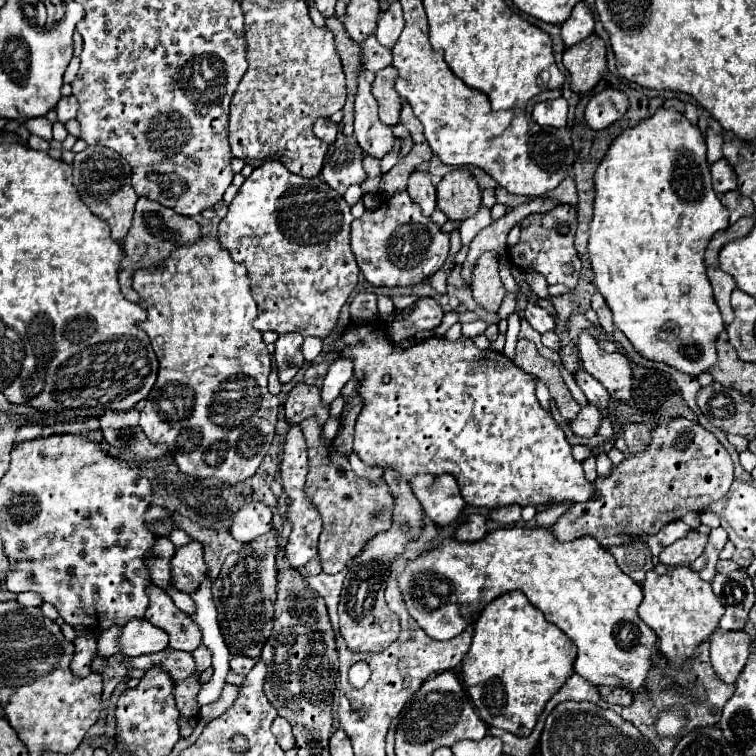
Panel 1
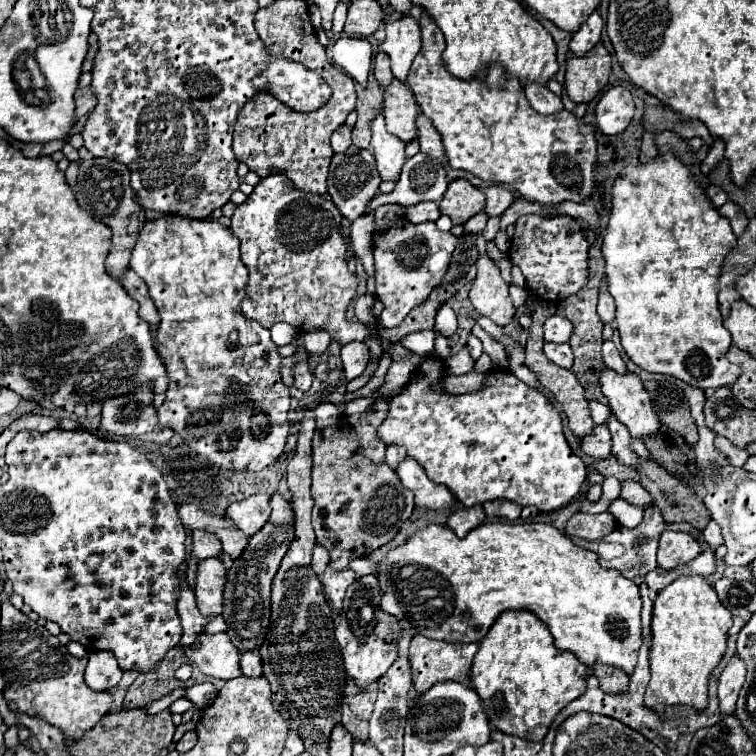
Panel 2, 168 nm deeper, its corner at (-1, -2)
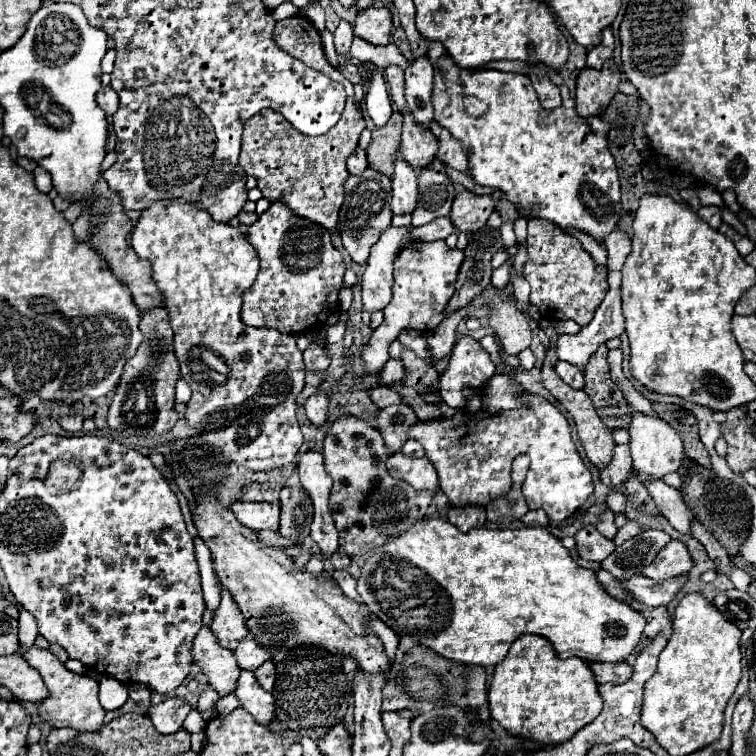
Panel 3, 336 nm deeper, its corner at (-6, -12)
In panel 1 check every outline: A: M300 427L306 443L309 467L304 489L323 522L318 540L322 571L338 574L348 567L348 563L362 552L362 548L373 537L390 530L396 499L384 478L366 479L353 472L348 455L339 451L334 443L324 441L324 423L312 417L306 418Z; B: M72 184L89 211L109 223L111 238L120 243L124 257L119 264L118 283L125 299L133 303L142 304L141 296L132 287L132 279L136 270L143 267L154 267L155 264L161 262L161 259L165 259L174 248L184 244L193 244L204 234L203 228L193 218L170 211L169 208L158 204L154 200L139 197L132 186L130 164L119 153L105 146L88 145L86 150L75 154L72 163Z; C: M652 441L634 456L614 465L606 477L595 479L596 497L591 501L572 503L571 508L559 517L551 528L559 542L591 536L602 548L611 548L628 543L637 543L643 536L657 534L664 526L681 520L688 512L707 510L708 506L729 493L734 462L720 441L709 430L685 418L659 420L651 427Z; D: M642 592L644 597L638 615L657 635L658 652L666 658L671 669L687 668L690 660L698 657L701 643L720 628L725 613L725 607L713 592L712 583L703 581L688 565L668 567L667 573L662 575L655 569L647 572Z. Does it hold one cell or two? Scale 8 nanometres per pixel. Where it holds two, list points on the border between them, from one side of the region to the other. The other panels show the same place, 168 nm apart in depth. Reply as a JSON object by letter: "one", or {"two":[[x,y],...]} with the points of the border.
{"A":"one","B":{"two":[[139,197],[135,203],[130,228],[120,243]]},"C":"one","D":"one"}

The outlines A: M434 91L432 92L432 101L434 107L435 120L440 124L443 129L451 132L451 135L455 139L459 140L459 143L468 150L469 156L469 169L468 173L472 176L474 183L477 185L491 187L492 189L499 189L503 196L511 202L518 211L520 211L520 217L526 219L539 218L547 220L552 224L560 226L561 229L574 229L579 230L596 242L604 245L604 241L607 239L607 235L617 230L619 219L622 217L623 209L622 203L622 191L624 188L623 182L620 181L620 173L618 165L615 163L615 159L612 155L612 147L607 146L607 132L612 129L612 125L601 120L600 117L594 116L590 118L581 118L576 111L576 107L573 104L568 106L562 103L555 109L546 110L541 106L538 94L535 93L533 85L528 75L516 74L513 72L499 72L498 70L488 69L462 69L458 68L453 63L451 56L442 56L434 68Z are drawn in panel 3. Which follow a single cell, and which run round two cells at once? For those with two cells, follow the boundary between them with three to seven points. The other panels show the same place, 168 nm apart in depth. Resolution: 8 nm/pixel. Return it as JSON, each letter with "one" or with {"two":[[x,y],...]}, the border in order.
{"A":"one"}

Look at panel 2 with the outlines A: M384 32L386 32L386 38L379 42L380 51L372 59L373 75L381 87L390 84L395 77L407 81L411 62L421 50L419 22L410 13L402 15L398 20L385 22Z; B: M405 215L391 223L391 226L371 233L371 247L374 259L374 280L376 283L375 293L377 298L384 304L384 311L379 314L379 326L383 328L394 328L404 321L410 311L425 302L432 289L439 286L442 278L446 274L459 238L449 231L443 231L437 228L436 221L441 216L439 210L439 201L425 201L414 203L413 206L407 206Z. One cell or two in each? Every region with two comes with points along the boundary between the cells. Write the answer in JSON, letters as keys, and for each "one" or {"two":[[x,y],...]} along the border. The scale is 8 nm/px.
{"A":{"two":[[380,51],[388,56],[391,74],[394,77]]},"B":{"two":[[405,214],[414,223],[428,220],[435,222]]}}

